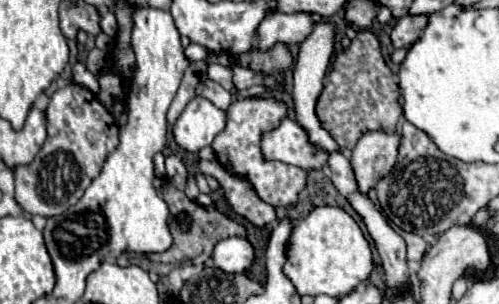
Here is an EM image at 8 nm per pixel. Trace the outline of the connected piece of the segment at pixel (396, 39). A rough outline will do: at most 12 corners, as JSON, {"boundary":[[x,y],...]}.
{"boundary":[[425,16],[395,20],[391,42],[395,48],[409,46],[425,28]]}

